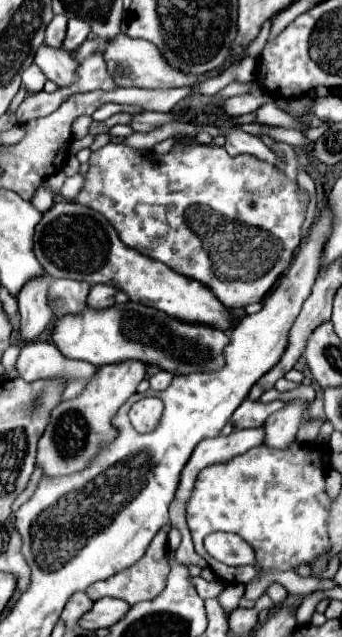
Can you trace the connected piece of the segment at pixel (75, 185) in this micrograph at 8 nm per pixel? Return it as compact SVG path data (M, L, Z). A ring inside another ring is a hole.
M83 175L67 177L65 183L63 183L63 187L61 187L61 191L59 191L59 195L61 195L63 199L67 199L67 201L73 201L73 199L77 197L77 193L79 193L81 187L83 187Z

